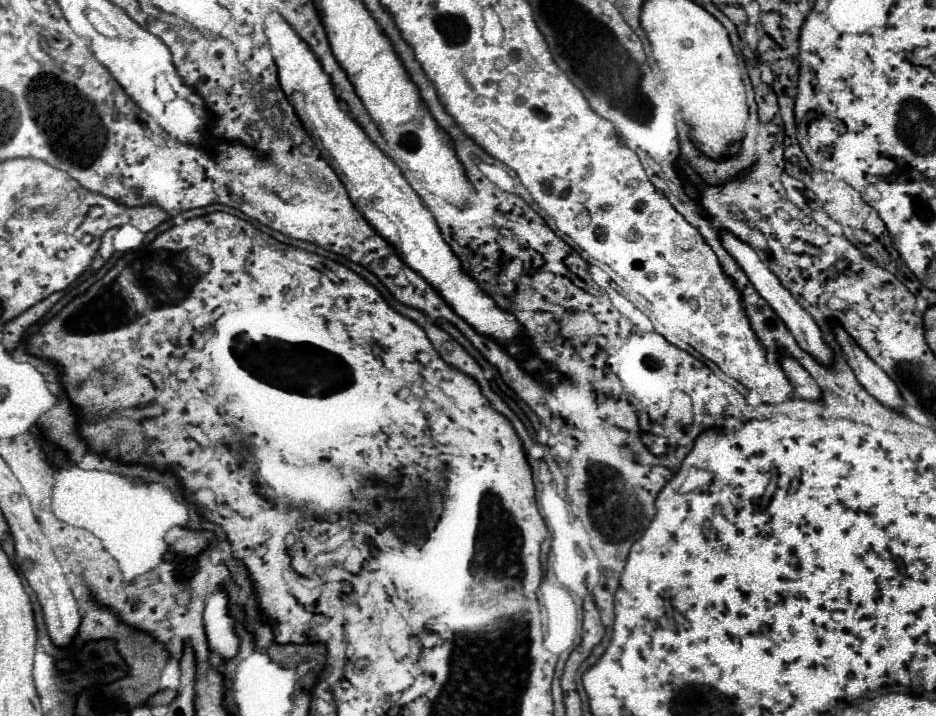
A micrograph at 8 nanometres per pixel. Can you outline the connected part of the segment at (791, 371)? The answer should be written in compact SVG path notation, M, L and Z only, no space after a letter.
M784 357L782 359L782 369L786 371L796 395L800 399L806 399L806 401L818 401L822 397L822 389L820 385L810 377L810 373L800 367L800 363L792 357Z

